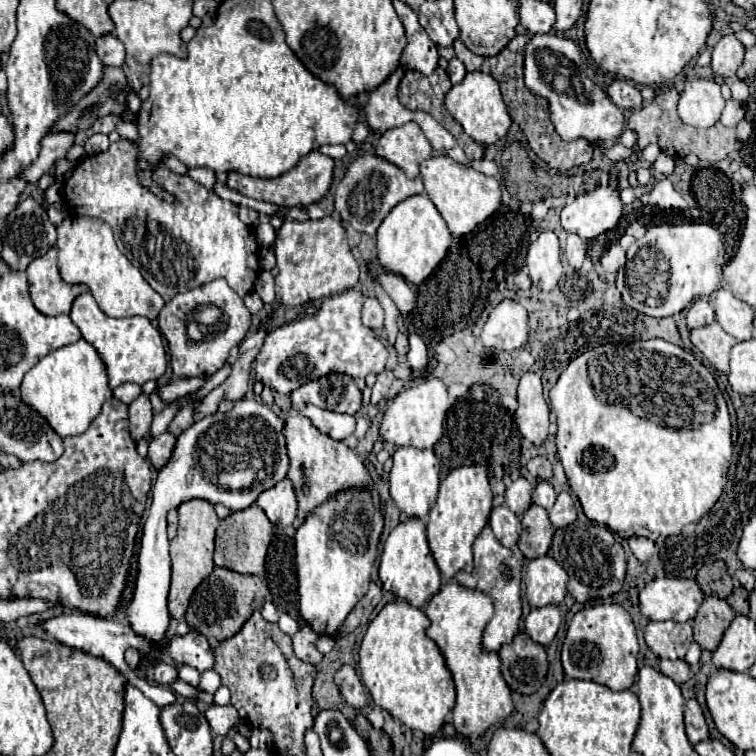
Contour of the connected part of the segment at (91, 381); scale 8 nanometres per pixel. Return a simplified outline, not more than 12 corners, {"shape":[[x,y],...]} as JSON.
{"shape":[[79,339],[23,377],[21,401],[59,437],[87,431],[109,397]]}

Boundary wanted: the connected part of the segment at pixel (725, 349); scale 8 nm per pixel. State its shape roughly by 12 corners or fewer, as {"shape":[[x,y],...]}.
{"shape":[[719,323],[691,331],[691,343],[719,373],[729,373],[737,339]]}

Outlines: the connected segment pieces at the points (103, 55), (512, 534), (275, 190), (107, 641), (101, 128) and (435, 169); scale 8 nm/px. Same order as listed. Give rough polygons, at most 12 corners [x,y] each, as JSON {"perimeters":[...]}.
{"perimeters":[[[113,35],[99,37],[95,51],[103,65],[121,67],[125,47]],[[509,507],[491,511],[489,527],[509,549],[523,531],[521,521]],[[311,151],[275,179],[229,173],[229,189],[281,207],[319,203],[333,159]],[[63,613],[41,621],[49,637],[103,657],[119,671],[129,647],[153,643],[125,619]],[[117,115],[97,119],[93,133],[109,135],[115,129]],[[447,155],[421,163],[427,195],[455,237],[501,205],[495,177]]]}

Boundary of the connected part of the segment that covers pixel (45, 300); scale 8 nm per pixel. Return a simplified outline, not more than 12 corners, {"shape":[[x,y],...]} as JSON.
{"shape":[[57,247],[27,267],[29,293],[43,315],[69,315],[85,285],[69,285]]}

